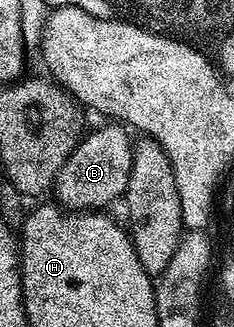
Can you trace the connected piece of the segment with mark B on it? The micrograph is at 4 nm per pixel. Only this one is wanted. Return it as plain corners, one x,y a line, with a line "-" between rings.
107,125
111,126
103,126
92,134
90,131
67,157
67,163
64,164
67,169
67,202
62,206
64,210
99,212
107,208
110,202
118,198
120,201
126,195
133,164
133,138
122,125

